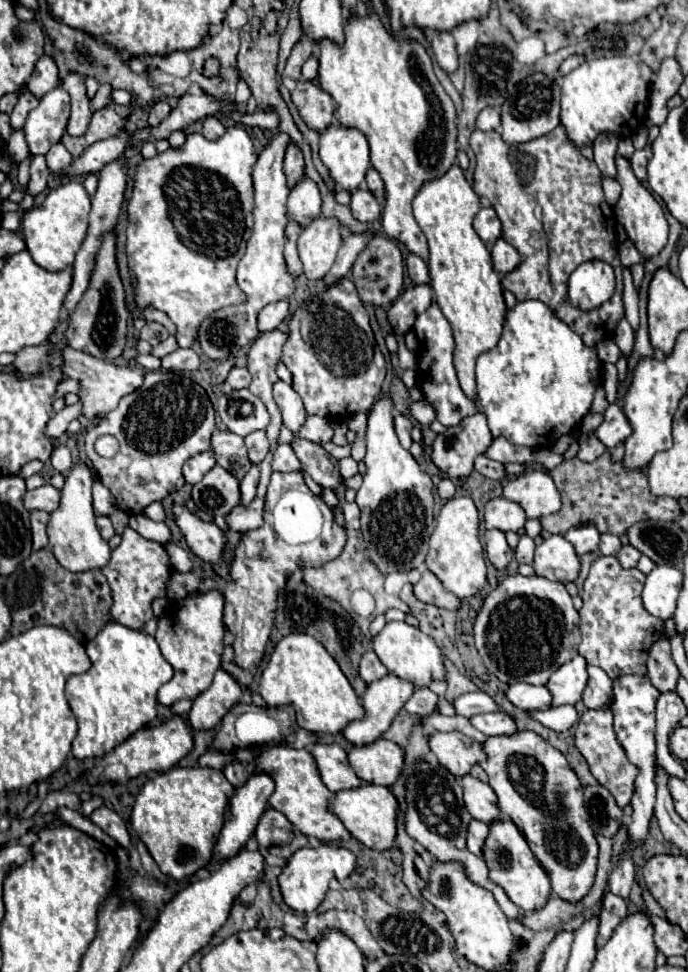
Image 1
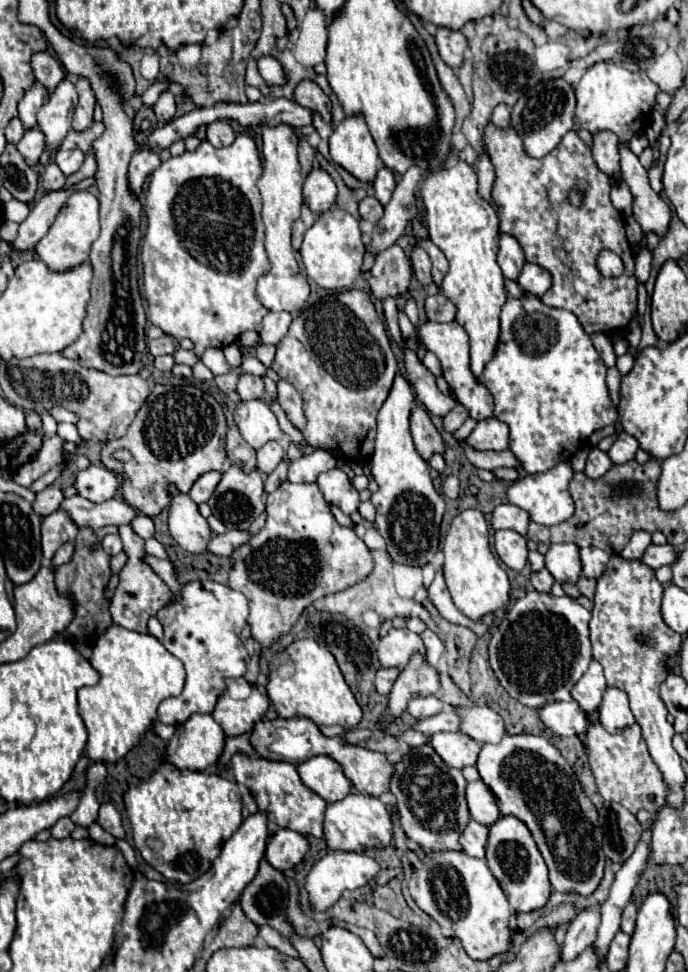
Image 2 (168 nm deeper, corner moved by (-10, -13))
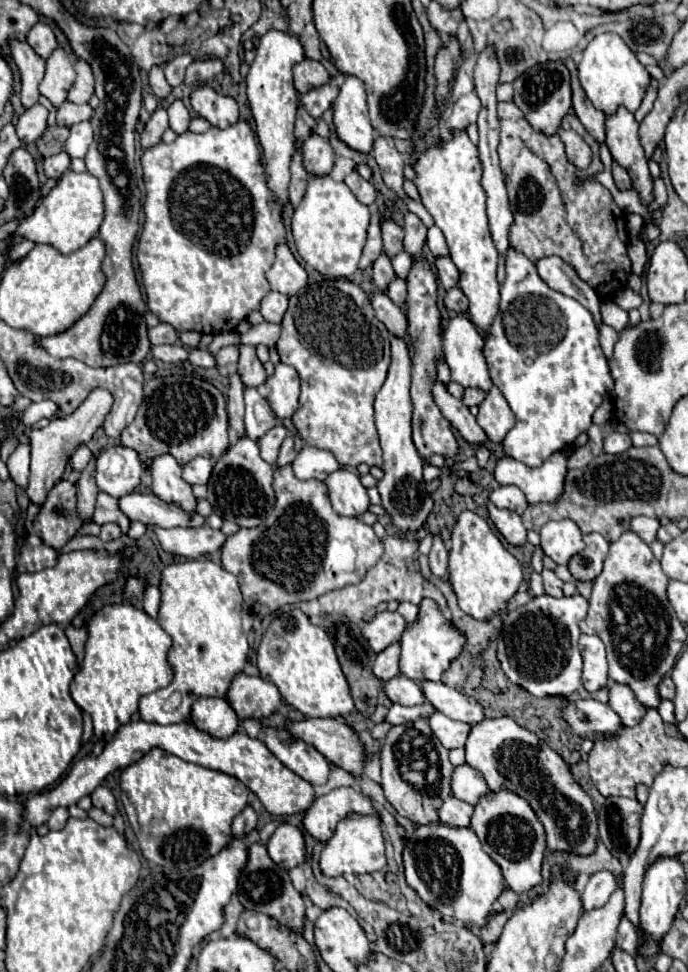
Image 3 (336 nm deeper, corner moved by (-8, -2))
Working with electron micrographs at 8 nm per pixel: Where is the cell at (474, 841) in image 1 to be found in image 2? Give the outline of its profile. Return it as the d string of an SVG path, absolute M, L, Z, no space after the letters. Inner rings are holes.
M469 819L469 827L461 833L461 847L467 855L485 859L485 843L487 843L487 827Z

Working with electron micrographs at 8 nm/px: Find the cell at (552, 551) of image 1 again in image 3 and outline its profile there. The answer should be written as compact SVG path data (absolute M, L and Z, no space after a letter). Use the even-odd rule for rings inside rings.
M573 520L547 522L541 528L541 548L555 564L567 566L583 550L583 534Z

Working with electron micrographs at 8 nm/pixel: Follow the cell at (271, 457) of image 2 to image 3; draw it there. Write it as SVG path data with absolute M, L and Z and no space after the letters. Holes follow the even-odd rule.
M275 426L275 428L271 428L265 436L261 436L261 438L257 440L259 450L261 450L261 458L263 458L265 462L269 462L271 466L275 464L275 456L279 454L279 448L281 448L281 442L283 442L285 434L287 434L287 432L285 432L283 426Z

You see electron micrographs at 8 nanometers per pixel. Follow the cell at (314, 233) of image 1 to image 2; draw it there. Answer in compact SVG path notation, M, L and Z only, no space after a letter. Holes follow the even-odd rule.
M331 205L331 209L327 209L325 213L319 213L313 227L305 231L299 253L301 253L301 261L305 265L307 275L319 287L323 289L351 287L357 275L361 273L361 263L363 263L363 253L365 253L359 221L347 211L341 211L337 205Z

